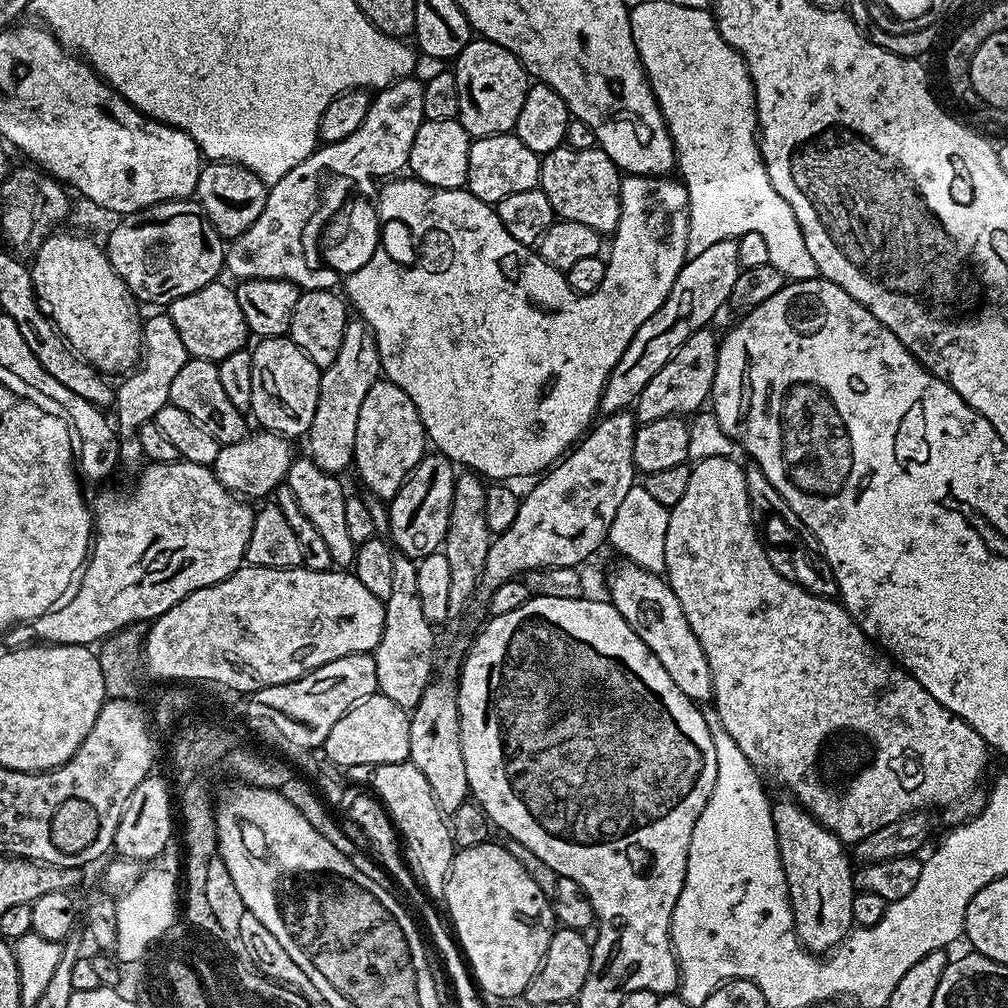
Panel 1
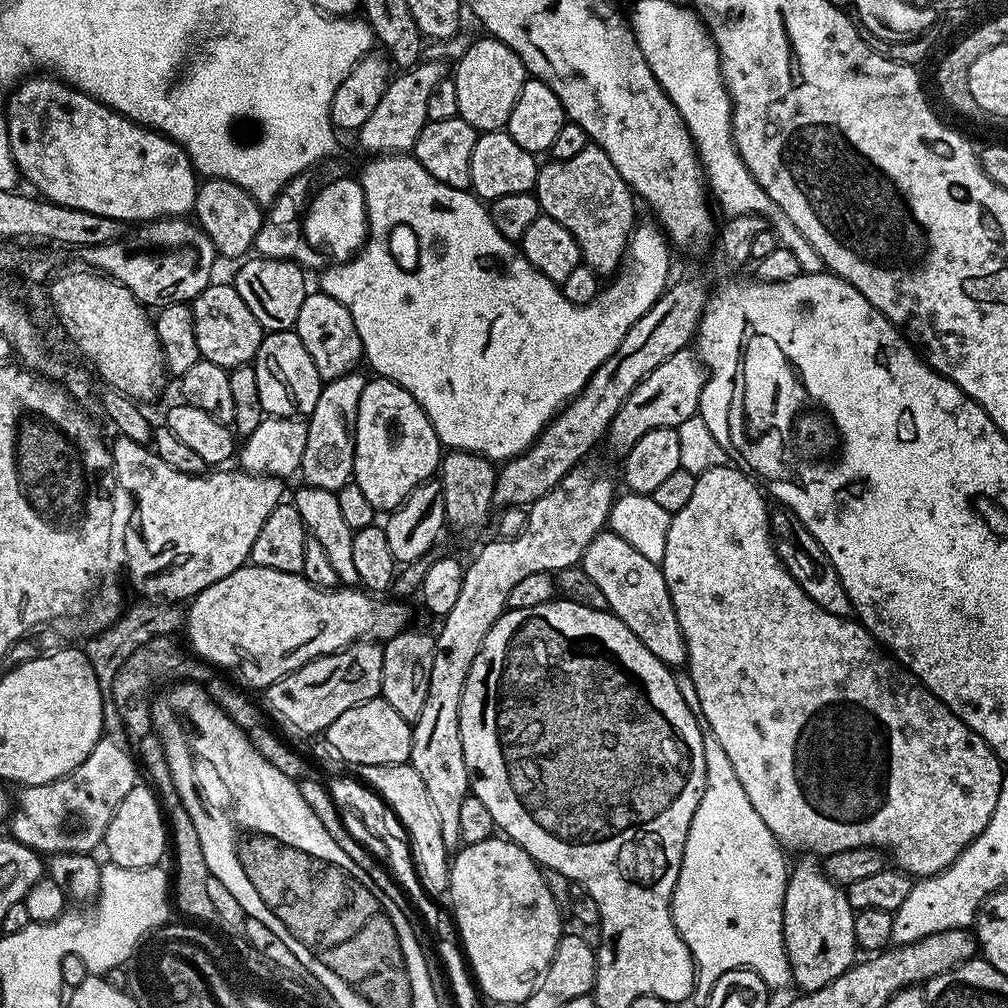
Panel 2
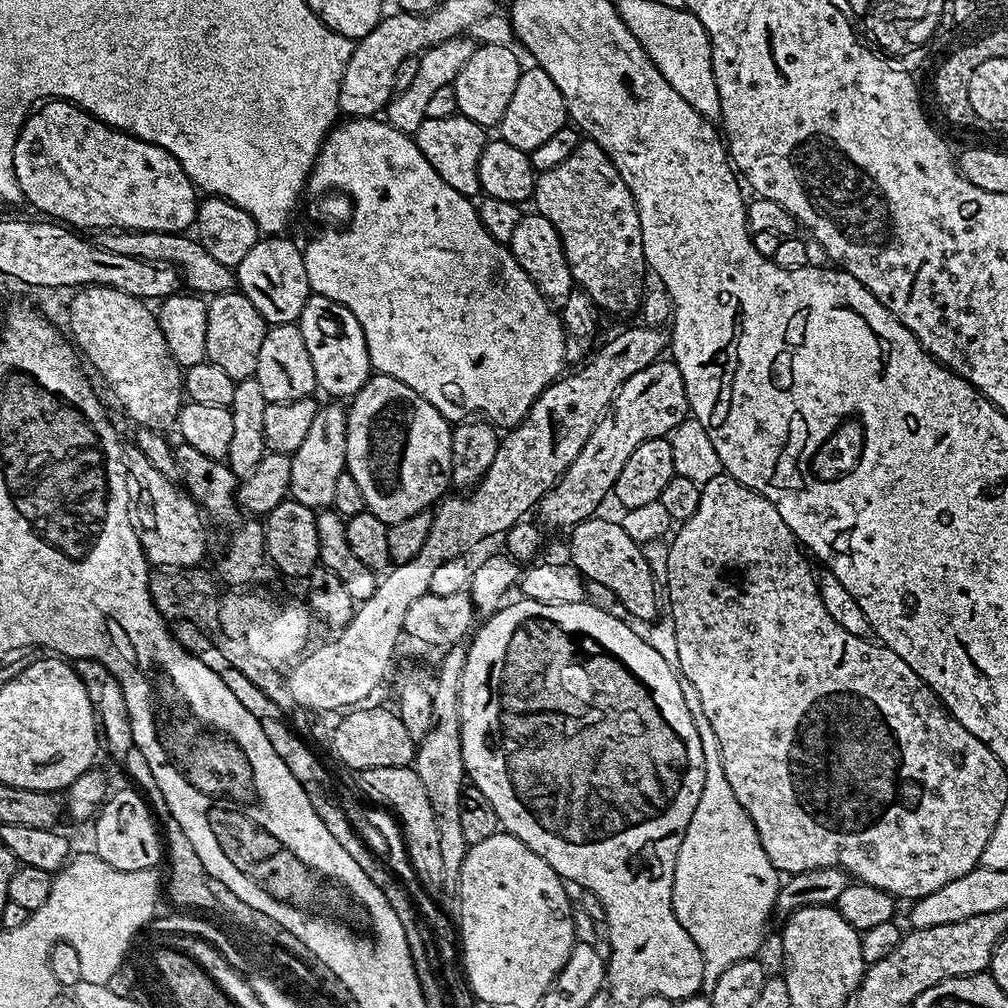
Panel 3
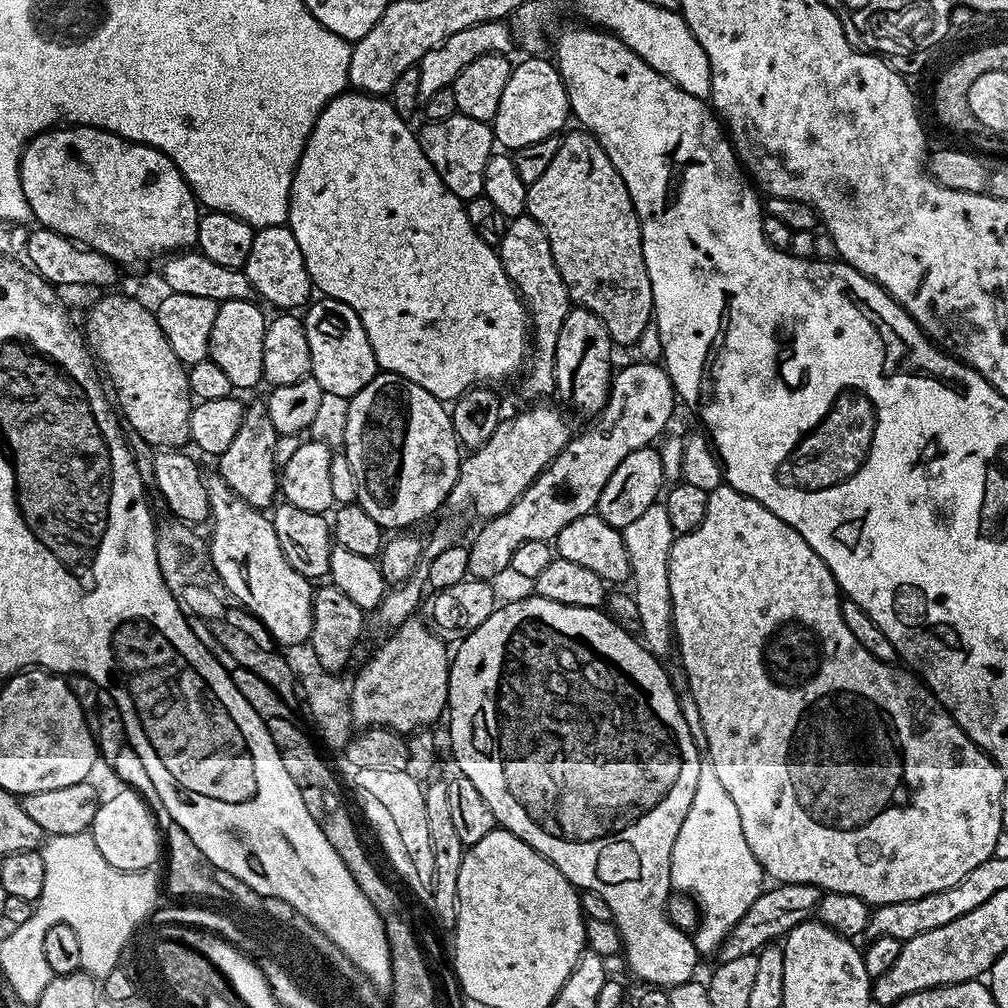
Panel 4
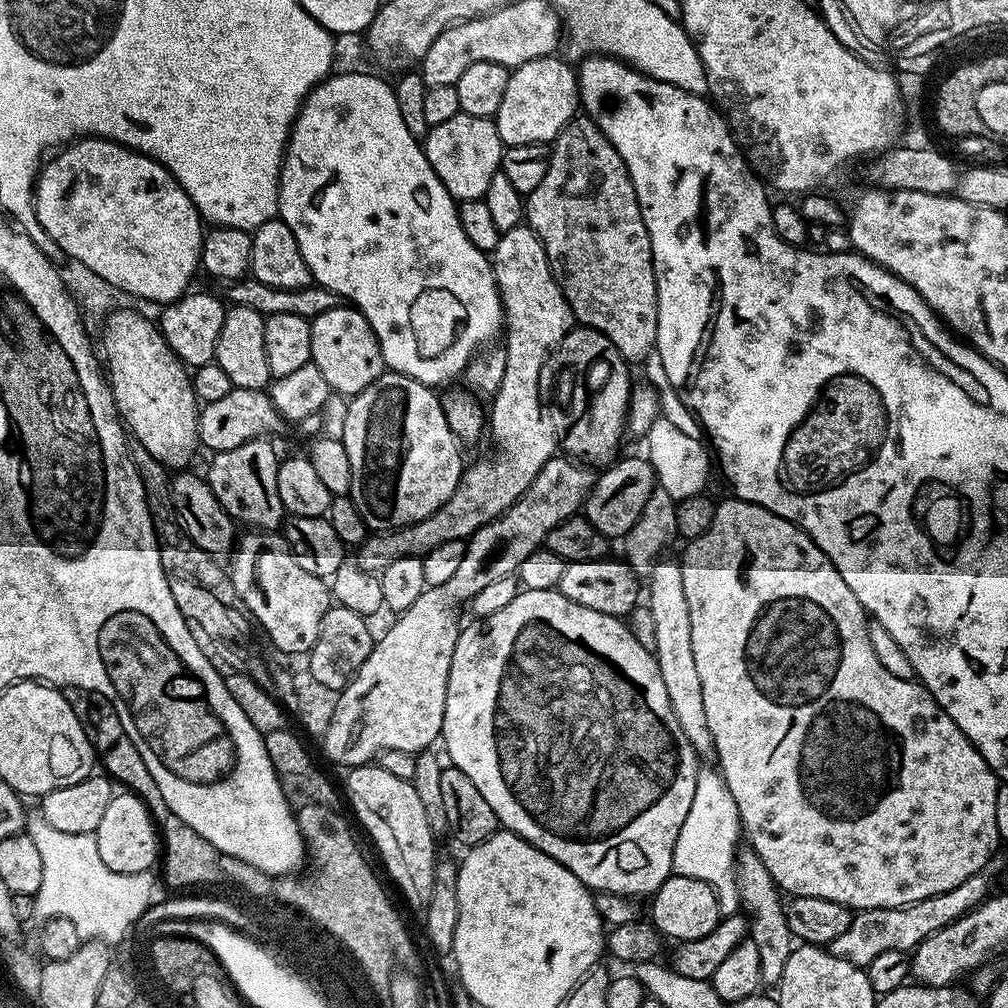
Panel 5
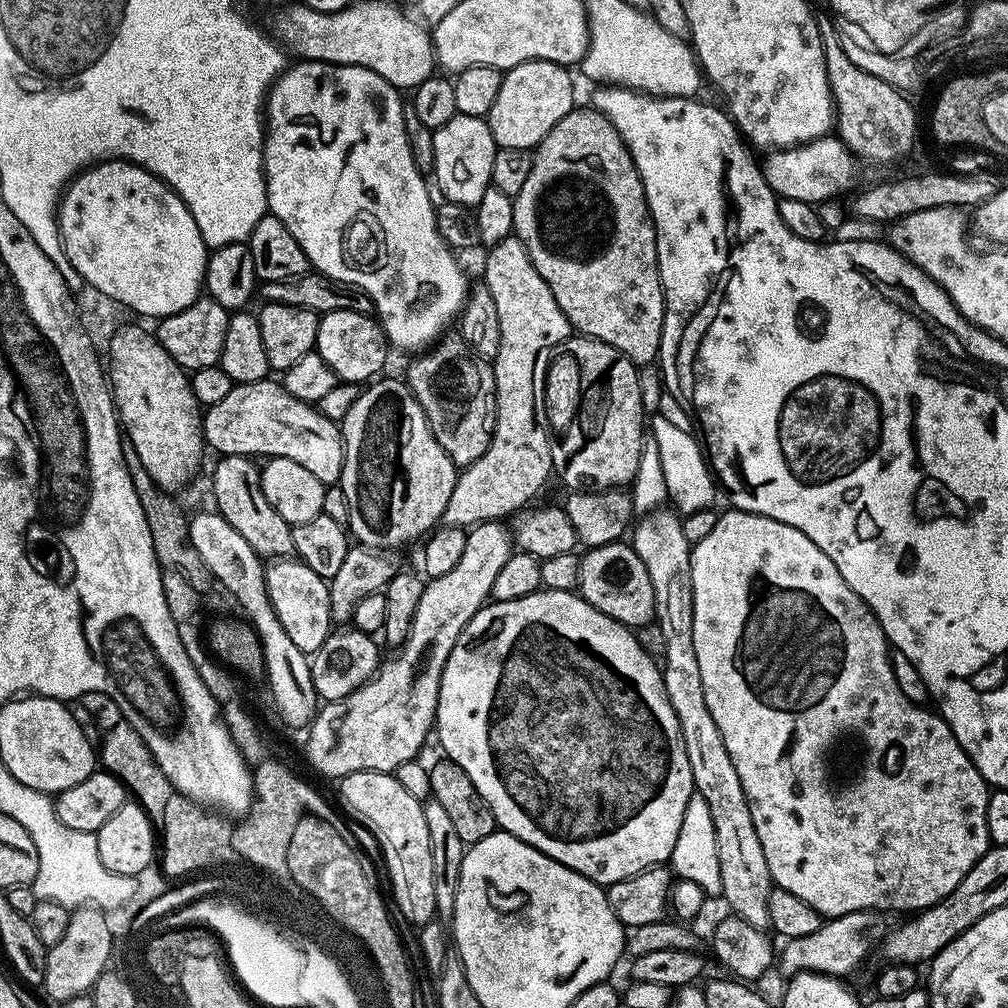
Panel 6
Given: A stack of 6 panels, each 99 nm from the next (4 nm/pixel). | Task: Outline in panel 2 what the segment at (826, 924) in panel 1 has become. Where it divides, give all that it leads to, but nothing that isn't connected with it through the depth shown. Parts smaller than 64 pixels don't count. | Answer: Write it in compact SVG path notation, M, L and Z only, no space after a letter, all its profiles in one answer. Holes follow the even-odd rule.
M815 859L801 860L804 860L801 864L791 865L788 874L788 889L784 895L784 945L792 970L792 984L806 993L818 991L851 968L858 949L854 938L856 912L850 906L847 891L835 884Z

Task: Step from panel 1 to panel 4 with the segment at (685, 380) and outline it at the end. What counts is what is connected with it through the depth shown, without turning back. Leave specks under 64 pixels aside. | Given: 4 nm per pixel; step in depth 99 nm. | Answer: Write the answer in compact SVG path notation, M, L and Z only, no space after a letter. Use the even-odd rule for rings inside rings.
M659 363L628 364L621 372L619 369L613 375L608 401L595 417L596 425L581 436L580 433L573 435L558 458L554 458L548 469L524 491L522 498L518 498L506 514L495 516L481 527L484 529L473 538L468 548L468 576L473 580L495 581L499 572L509 571L514 550L518 550L522 542L555 541L556 535L565 526L570 526L574 518L589 515L622 458L634 454L634 450L649 447L665 435L664 427L671 422L676 404L676 388Z

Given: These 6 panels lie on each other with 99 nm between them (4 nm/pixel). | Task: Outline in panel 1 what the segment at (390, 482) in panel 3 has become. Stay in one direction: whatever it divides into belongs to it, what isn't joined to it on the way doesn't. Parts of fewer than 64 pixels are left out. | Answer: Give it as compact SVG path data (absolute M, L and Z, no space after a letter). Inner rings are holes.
M383 378L376 380L374 386L366 393L362 402L362 410L358 410L358 434L354 442L354 472L360 475L361 480L371 495L385 502L391 502L398 494L398 490L406 482L406 478L418 466L418 462L426 454L426 437L424 427L418 418L418 410L414 402L398 386L394 386Z

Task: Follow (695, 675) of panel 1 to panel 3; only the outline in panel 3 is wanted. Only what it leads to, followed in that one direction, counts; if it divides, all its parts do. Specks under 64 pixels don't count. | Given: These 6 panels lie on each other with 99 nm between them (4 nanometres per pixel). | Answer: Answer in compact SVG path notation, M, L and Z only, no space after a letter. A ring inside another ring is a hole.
M589 518L575 524L570 530L572 536L568 540L567 559L577 568L585 581L593 580L602 582L609 590L618 594L618 602L626 606L629 617L637 616L645 622L657 619L656 589L658 583L651 572L650 566L644 557L643 547L634 538L626 534L626 530L615 519L600 520L601 518Z

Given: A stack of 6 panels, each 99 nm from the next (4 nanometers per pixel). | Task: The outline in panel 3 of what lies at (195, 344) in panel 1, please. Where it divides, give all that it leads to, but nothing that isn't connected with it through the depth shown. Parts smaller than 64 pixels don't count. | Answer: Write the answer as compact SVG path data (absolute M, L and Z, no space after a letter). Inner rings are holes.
M233 290L223 292L208 300L208 317L206 318L206 358L214 366L222 366L232 380L251 380L255 377L258 366L258 350L262 350L262 338L268 333L269 325L265 324L262 314L254 310L254 302L246 298L243 292Z

